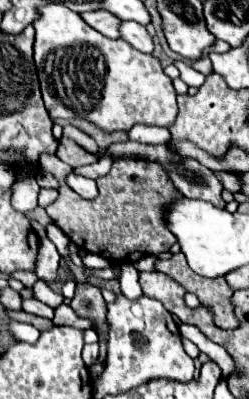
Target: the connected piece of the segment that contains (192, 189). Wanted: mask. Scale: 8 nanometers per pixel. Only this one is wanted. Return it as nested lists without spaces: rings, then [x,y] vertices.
[[[139,142],[113,144],[113,146],[107,148],[107,152],[113,154],[113,156],[131,156],[131,154],[135,154],[137,158],[159,162],[159,164],[165,168],[165,172],[167,172],[167,176],[169,176],[169,180],[171,180],[171,184],[173,184],[183,196],[201,198],[201,200],[207,200],[207,202],[215,204],[217,208],[225,208],[225,200],[221,198],[221,192],[223,192],[221,182],[217,180],[217,176],[215,176],[209,168],[205,168],[203,164],[199,164],[199,162],[193,160],[193,158],[183,158],[183,156],[171,152],[167,146],[149,146],[149,144],[139,144]]]

